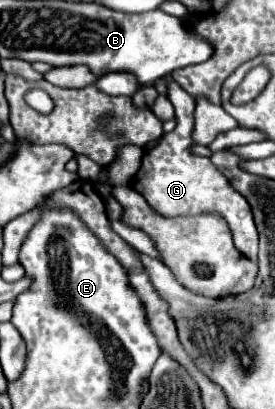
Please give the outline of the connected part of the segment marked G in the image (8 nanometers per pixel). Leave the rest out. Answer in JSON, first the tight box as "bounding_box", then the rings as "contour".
{"bounding_box":[131,75,257,263],"contour":[[[165,75],[163,79],[167,83],[167,99],[175,107],[177,127],[171,133],[165,133],[157,147],[145,151],[141,167],[131,181],[131,189],[141,193],[145,201],[163,217],[193,217],[193,215],[223,217],[231,229],[235,247],[239,247],[239,251],[243,251],[247,259],[257,263],[257,229],[253,223],[249,203],[229,185],[223,173],[219,173],[207,157],[191,155],[189,147],[193,145],[191,131],[193,131],[195,101],[177,85],[177,81],[171,75]]]}

